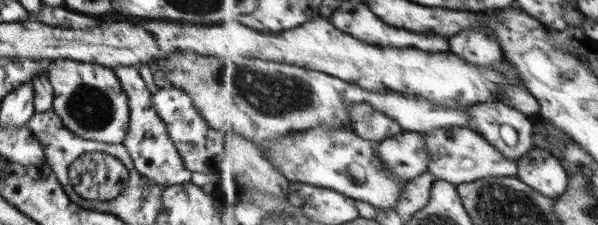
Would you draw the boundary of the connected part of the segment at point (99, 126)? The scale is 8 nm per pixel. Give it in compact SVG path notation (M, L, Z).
M53 59L45 70L53 90L51 109L60 118L64 128L84 140L106 144L120 144L126 136L129 123L127 96L113 69L96 63L69 63L67 59Z

